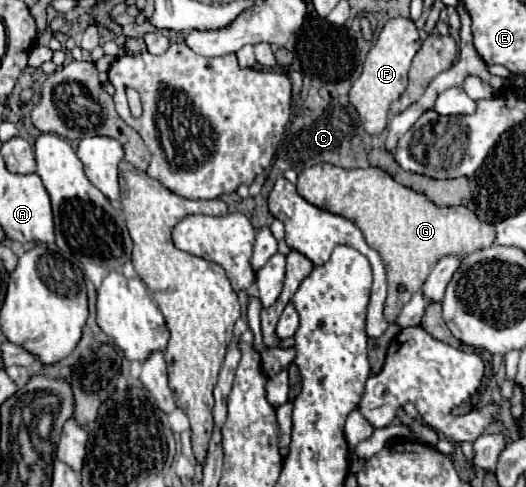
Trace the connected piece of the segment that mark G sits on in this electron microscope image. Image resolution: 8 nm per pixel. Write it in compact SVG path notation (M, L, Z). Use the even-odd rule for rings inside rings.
M315 164L311 168L305 168L299 174L297 192L307 202L355 222L359 226L359 230L363 232L367 244L381 254L381 258L387 266L387 284L389 284L389 294L387 294L387 302L385 302L385 320L387 322L397 320L401 308L411 300L411 294L421 290L421 284L427 280L429 272L439 262L439 258L443 258L447 254L465 256L475 250L487 248L495 242L495 226L481 220L467 206L437 208L427 196L413 192L411 188L405 188L403 184L397 184L397 180L393 180L385 170L381 170L377 166L347 170L347 168L339 168L335 164Z

